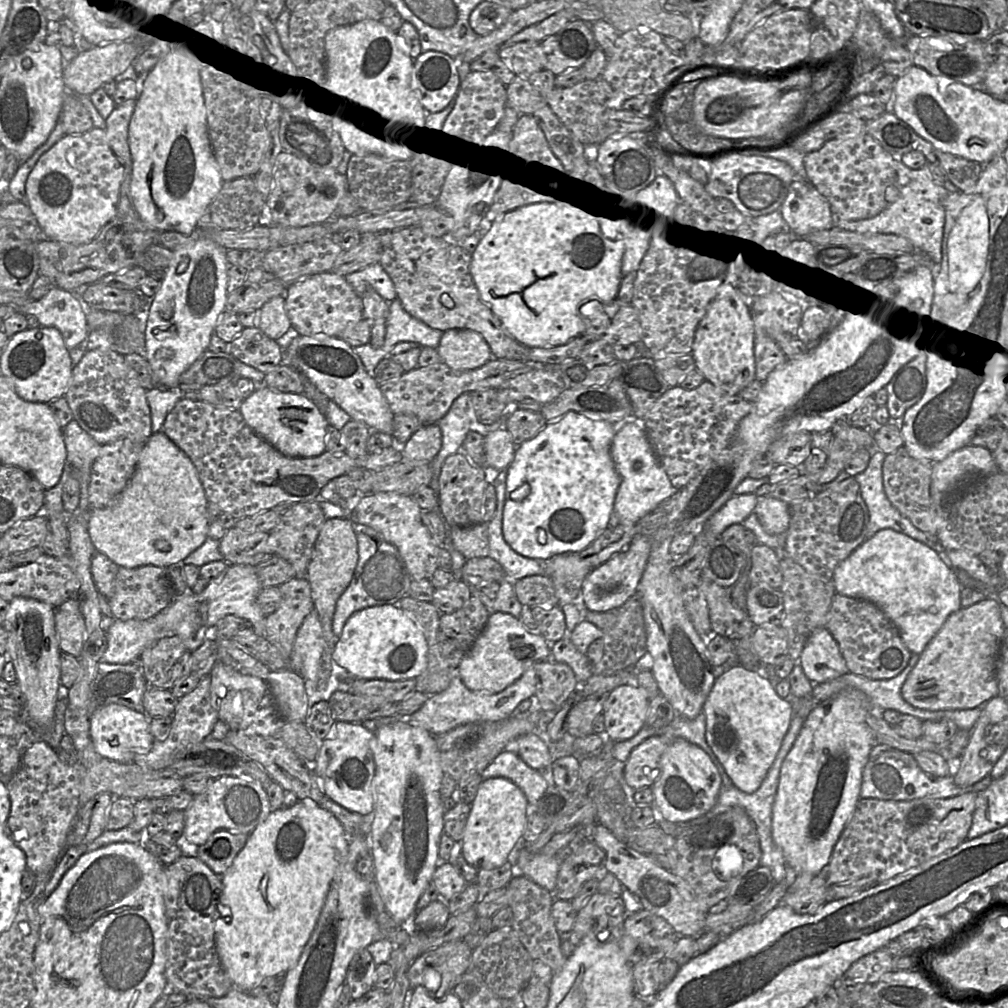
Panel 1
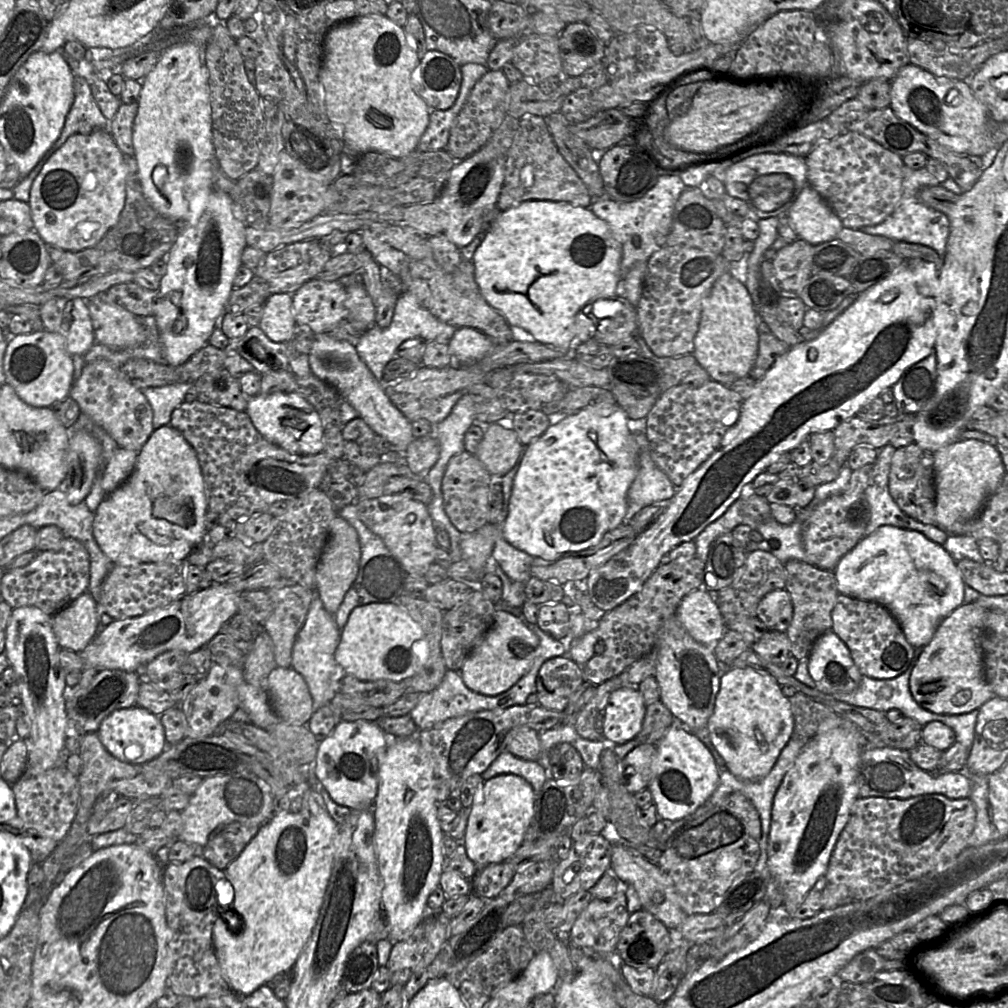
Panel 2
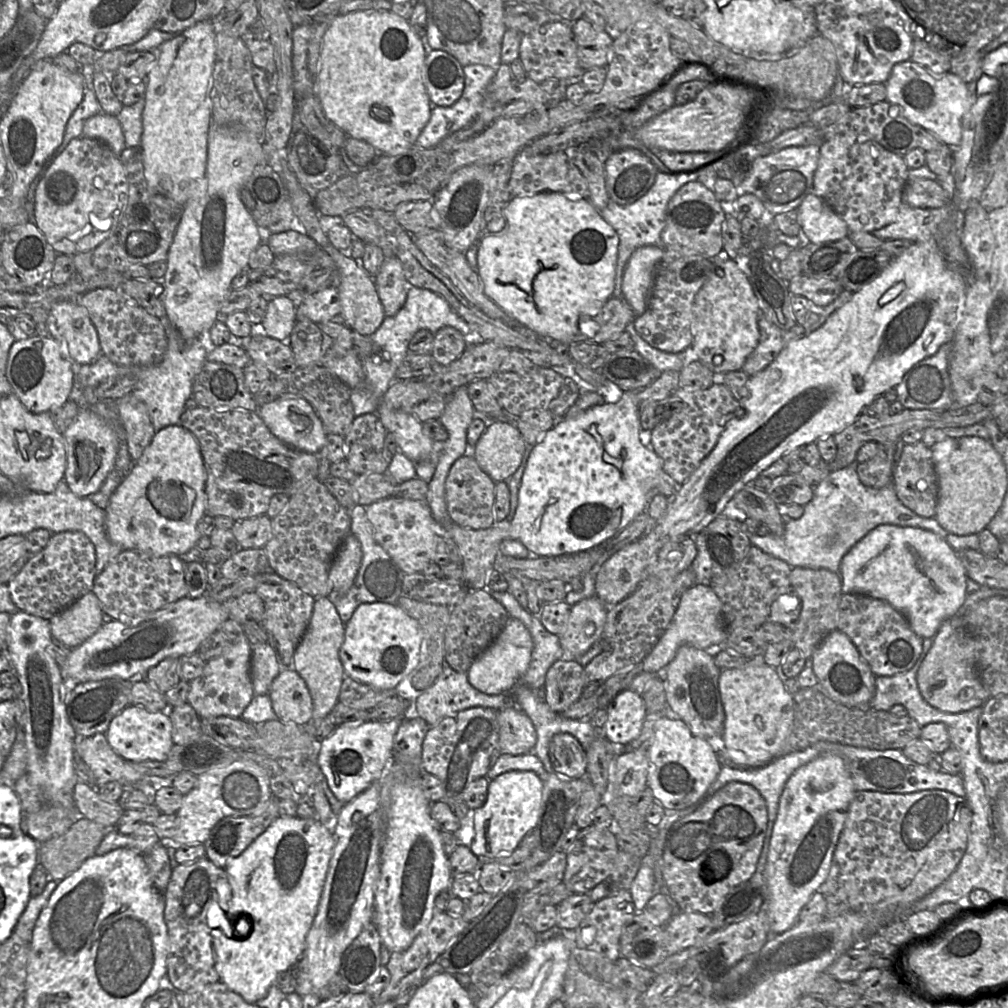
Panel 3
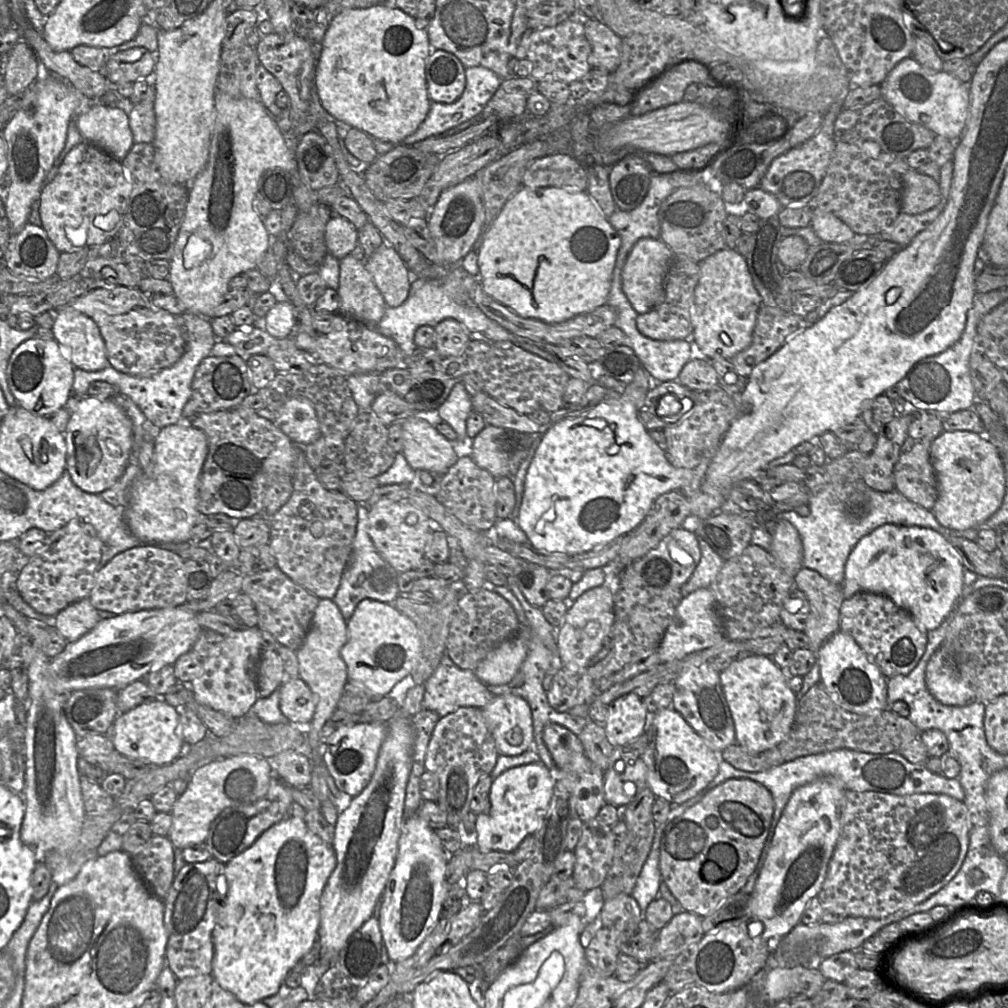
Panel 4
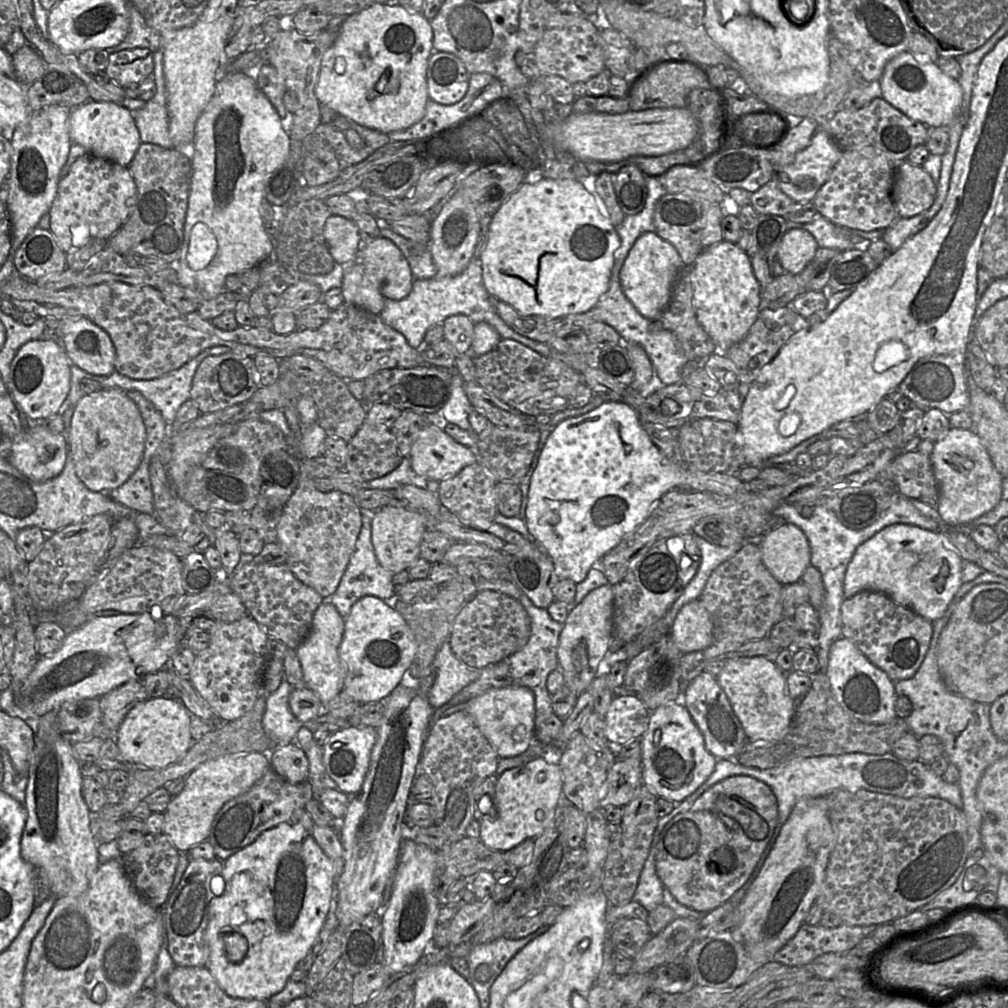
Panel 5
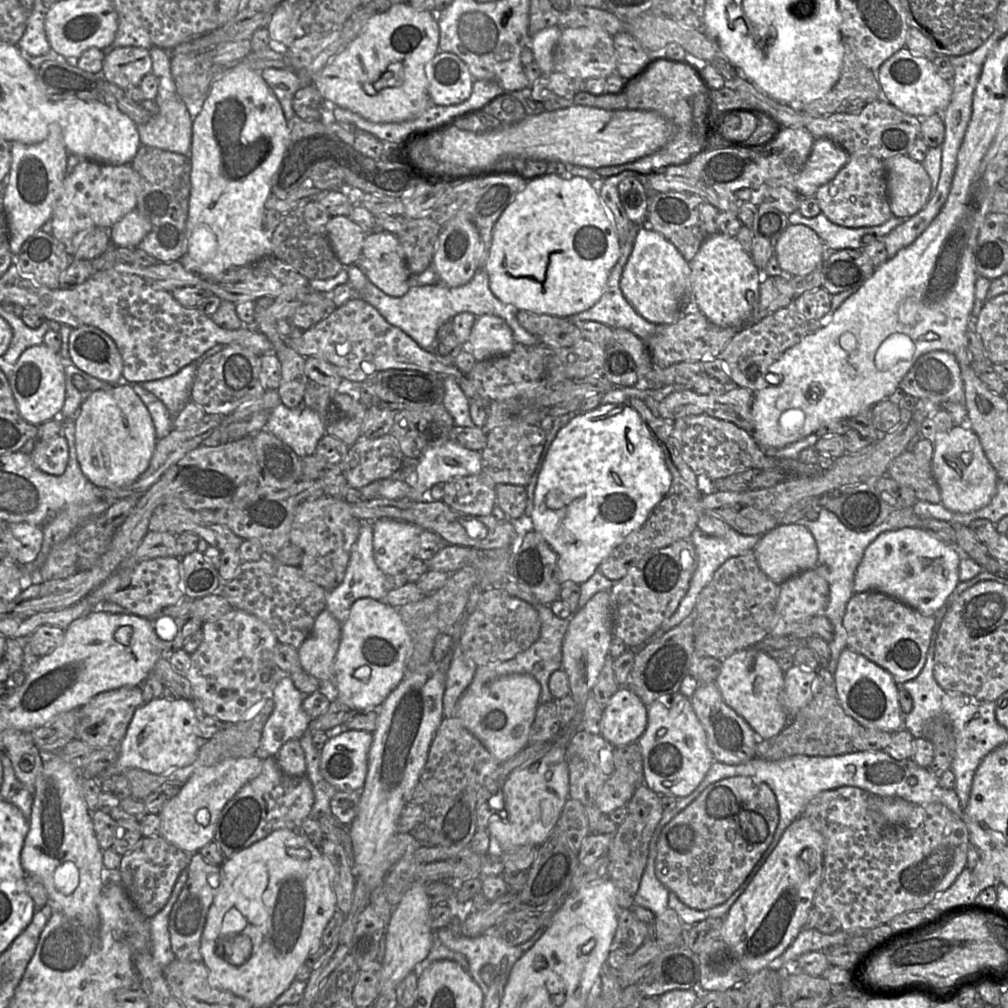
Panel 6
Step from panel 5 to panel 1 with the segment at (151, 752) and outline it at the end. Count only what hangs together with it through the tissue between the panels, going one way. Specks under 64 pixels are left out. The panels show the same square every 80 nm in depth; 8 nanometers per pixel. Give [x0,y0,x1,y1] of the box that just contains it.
[90,704,155,764]

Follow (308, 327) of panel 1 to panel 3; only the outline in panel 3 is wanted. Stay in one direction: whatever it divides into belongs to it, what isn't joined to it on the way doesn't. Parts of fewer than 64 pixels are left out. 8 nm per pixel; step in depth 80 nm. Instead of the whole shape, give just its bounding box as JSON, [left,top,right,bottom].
[296,286,341,324]

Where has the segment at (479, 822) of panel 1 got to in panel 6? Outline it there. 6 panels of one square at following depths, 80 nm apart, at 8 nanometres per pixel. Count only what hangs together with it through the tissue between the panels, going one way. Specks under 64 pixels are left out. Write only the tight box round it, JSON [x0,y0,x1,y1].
[486,746,569,852]

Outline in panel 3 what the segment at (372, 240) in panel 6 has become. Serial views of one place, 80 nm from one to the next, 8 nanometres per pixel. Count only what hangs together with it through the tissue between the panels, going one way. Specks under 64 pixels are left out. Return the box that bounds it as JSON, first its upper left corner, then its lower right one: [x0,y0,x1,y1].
[373,258,409,316]

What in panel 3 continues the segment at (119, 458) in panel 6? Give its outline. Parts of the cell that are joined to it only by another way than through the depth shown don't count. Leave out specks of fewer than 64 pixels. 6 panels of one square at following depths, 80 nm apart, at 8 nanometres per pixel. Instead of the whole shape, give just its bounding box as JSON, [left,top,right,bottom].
[63,407,119,497]

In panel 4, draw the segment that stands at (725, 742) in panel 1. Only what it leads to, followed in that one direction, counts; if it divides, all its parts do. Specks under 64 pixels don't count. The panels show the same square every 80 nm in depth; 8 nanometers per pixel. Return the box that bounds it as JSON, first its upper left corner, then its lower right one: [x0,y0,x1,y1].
[719,654,797,752]

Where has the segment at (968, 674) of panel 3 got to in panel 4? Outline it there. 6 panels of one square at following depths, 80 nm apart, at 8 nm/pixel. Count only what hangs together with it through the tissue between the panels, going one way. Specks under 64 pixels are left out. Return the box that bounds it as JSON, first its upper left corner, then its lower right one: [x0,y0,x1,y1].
[925,647,976,706]

